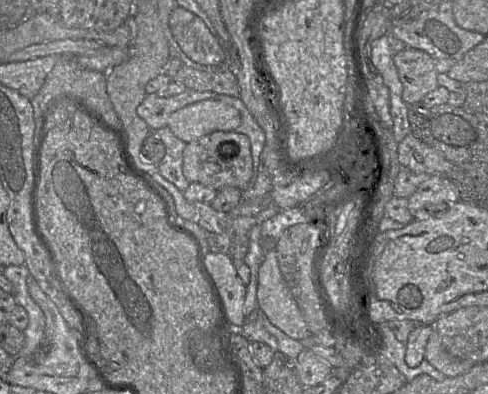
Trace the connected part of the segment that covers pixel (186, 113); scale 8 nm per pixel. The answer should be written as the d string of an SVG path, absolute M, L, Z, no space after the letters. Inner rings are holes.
M206 99L174 111L167 127L180 140L190 143L215 131L235 131L241 124L239 111L221 101Z

